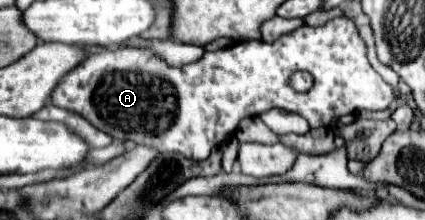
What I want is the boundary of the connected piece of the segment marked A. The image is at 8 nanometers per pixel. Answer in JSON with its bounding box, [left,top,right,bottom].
[51,17,393,161]

